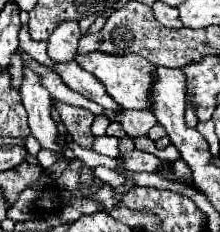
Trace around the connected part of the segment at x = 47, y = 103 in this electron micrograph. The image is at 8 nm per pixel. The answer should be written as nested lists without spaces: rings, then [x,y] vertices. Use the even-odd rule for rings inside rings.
[[[24,64],[24,80],[20,86],[20,96],[22,96],[22,104],[28,112],[30,130],[36,136],[36,140],[40,142],[40,146],[62,154],[62,148],[56,144],[58,130],[56,130],[54,120],[50,118],[52,96],[42,86],[42,78],[36,72],[32,72],[26,64]]]

